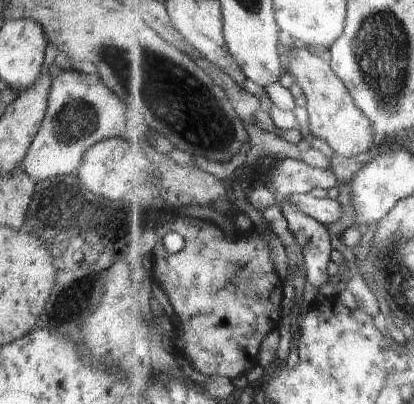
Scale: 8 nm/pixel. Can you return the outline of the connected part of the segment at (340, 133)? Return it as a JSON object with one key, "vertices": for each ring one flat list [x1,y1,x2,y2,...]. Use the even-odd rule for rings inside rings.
{"vertices":[[295,47,290,52,291,62,289,72,300,84,307,96,307,108,310,117,310,130,343,156,353,158,367,154,376,144,376,130,373,121,356,103,352,92,341,80,332,67,331,62,324,60,321,54,313,52,311,48]]}

